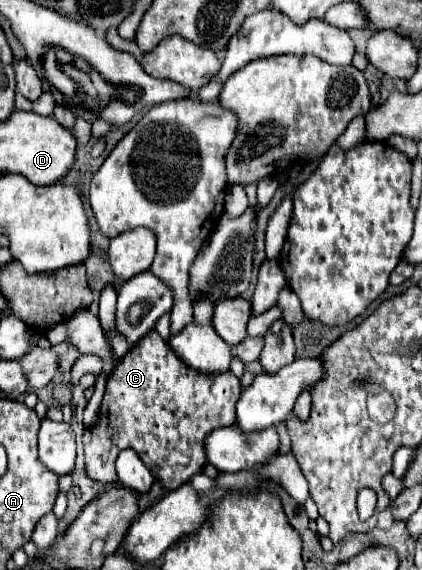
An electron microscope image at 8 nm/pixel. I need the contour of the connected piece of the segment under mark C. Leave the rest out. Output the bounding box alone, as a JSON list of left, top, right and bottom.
[84,330,240,490]

